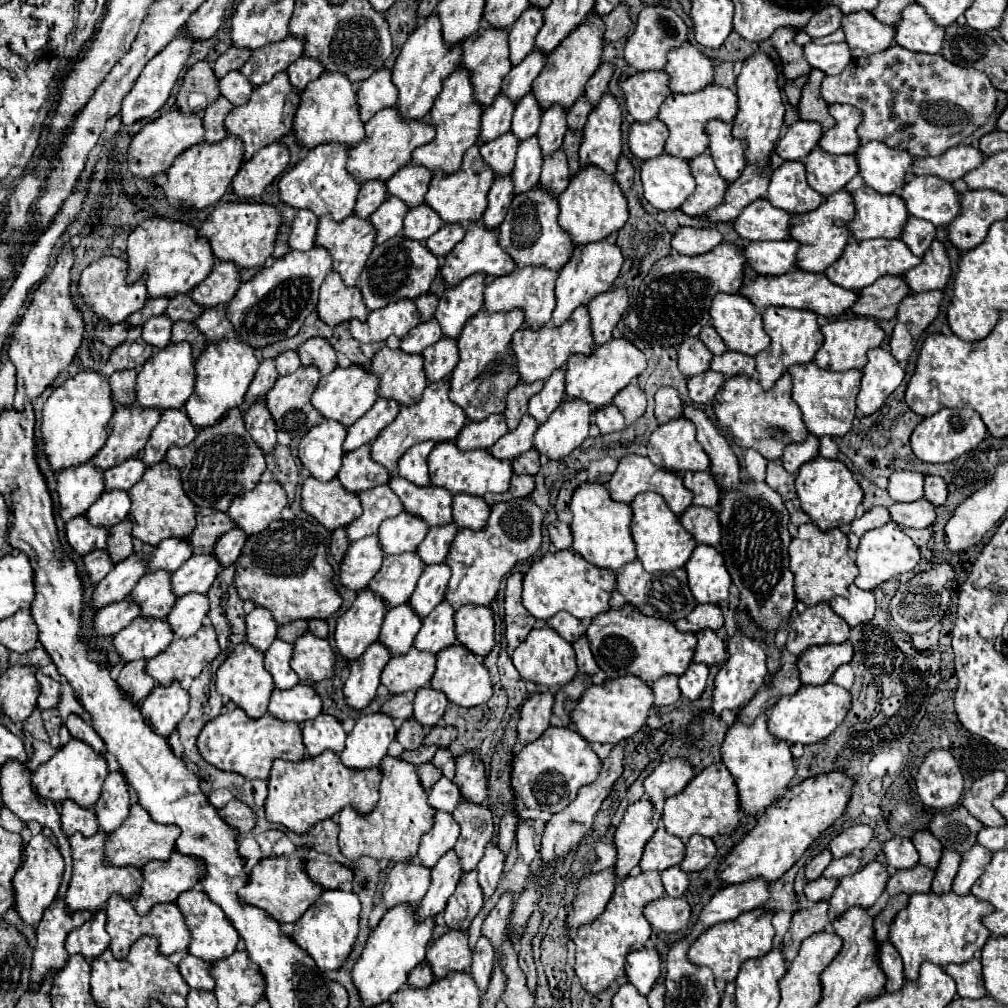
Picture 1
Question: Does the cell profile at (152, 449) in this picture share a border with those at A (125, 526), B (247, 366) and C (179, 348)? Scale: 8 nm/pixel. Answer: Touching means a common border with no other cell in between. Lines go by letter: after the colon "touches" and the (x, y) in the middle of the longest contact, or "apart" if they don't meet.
A: apart
B: touches (189, 418)
C: touches (171, 408)

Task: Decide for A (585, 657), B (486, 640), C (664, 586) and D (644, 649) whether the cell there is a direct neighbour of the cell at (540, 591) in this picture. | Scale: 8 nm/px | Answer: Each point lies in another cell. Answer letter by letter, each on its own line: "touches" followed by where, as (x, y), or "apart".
A: apart
B: apart
C: touches (615, 579)
D: touches (598, 615)

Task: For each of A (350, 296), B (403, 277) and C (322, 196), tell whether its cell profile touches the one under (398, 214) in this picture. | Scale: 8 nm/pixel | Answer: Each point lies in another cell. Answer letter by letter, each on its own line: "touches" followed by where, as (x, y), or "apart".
A: apart
B: touches (389, 238)
C: apart

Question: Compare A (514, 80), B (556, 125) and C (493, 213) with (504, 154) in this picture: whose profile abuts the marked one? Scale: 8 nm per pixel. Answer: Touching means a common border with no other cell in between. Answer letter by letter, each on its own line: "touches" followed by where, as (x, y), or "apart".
A: apart
B: apart
C: touches (503, 174)

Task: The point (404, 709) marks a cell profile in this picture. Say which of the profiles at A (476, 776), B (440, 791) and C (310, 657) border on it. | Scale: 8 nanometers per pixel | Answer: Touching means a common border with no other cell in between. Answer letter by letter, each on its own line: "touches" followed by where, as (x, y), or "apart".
A: apart
B: apart
C: apart

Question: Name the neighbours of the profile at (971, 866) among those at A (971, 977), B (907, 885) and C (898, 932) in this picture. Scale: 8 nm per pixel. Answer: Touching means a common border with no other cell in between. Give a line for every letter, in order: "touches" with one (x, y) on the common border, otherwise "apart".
A: apart
B: apart
C: touches (959, 894)

